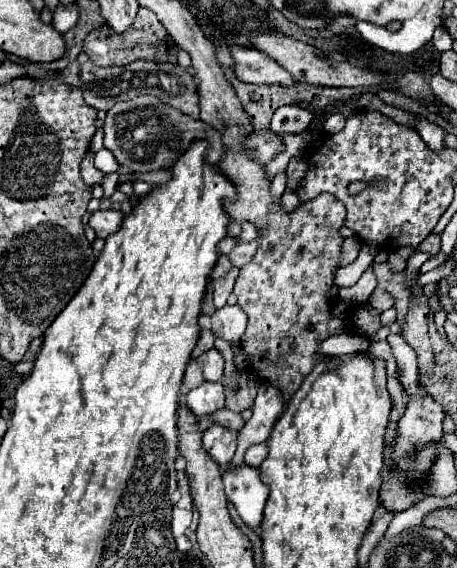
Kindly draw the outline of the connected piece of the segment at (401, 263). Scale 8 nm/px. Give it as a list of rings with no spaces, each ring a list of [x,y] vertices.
[[[405,247],[405,249],[399,249],[399,251],[391,251],[389,253],[389,267],[393,271],[403,271],[405,269],[405,263],[407,263],[407,257],[413,253],[413,247]]]

